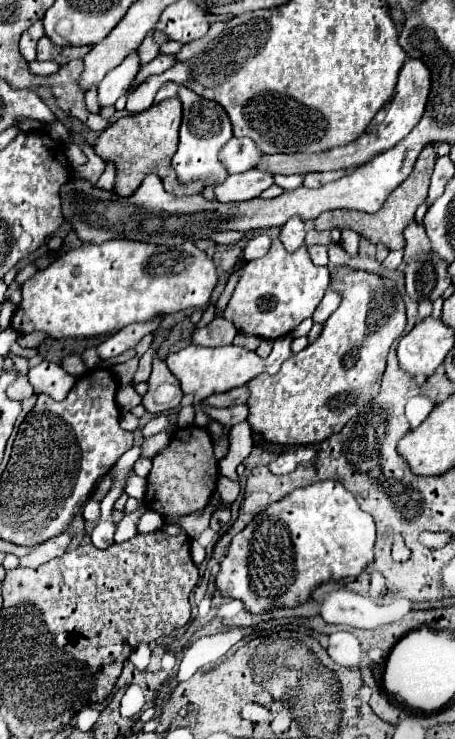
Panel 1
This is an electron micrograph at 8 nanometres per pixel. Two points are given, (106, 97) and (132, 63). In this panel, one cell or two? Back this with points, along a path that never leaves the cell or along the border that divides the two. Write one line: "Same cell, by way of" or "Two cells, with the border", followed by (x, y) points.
Same cell, by way of (120, 82)

